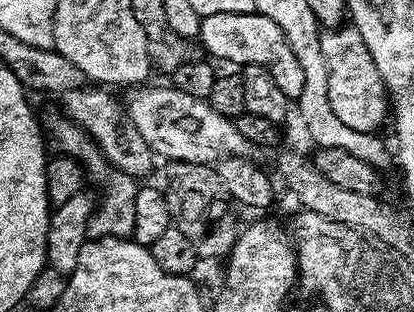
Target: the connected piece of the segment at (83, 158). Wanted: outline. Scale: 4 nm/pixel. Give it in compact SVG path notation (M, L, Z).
M56 111L56 113L49 114L47 118L44 116L41 125L45 130L46 140L50 142L53 149L53 144L55 144L54 152L65 157L74 157L83 166L86 176L90 180L92 177L97 184L103 185L104 191L107 192L107 197L102 198L100 196L98 198L95 212L91 215L91 222L87 225L88 238L130 238L133 231L135 204L137 203L137 199L134 197L137 188L136 182L127 174L114 168L111 162L104 157L102 151L99 150L99 146L91 140L89 134L62 112Z

